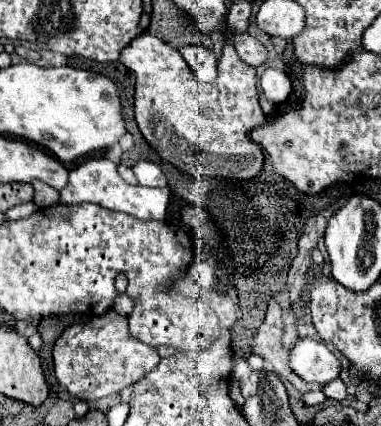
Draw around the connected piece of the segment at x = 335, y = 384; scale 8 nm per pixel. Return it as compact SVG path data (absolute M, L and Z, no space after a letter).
M335 378L335 380L331 380L329 384L325 384L323 386L323 392L329 396L329 398L333 398L333 400L343 400L345 396L347 396L347 386L343 384L343 380L341 378Z

